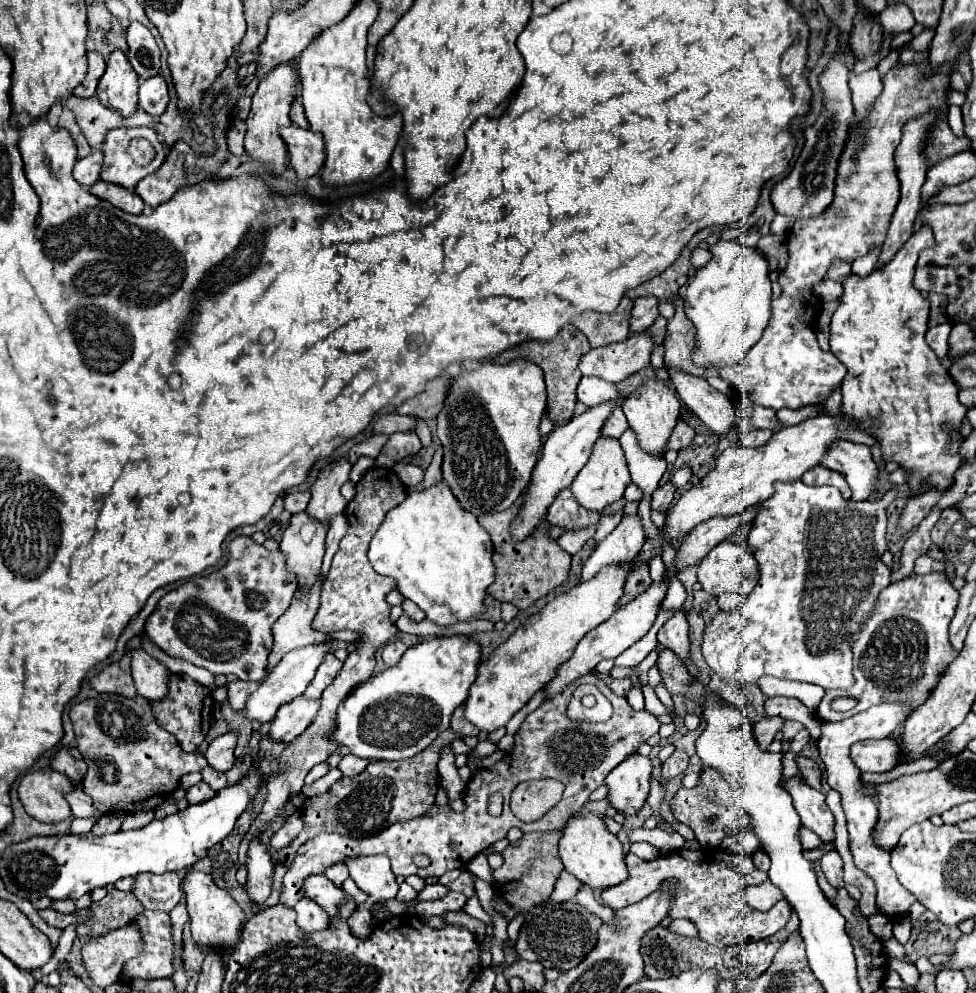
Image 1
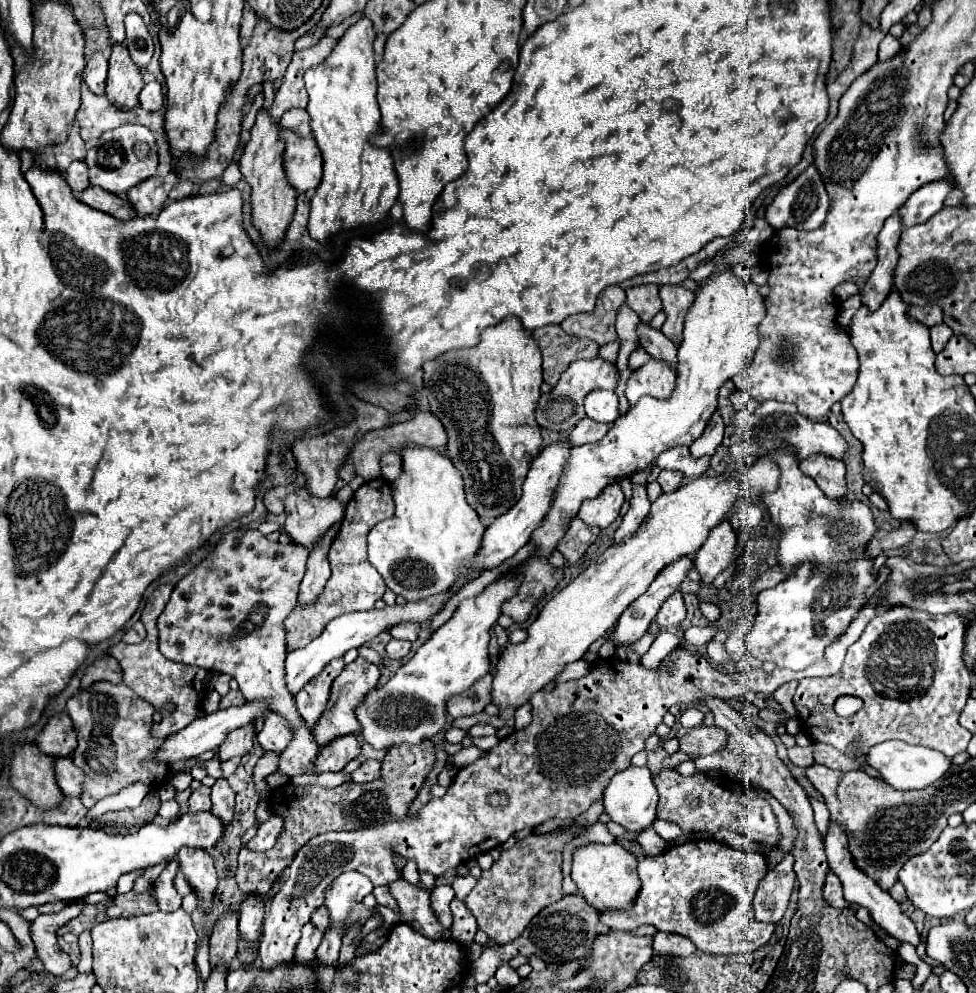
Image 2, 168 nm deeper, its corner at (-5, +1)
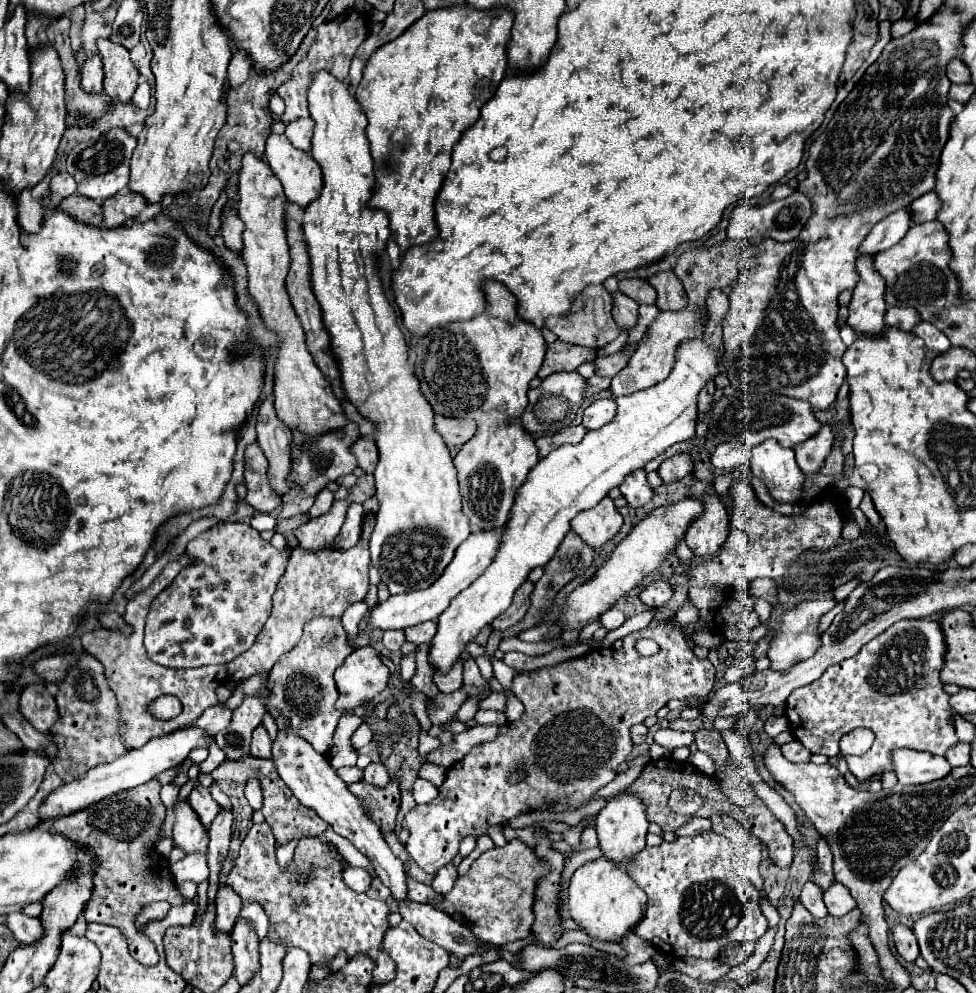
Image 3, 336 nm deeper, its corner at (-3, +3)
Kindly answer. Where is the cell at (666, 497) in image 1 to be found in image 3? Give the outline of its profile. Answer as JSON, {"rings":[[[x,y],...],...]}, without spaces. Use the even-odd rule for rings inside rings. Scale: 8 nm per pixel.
{"rings":[[[686,453],[666,459],[658,469],[658,475],[662,477],[664,483],[676,483],[676,481],[684,479],[688,473],[692,473],[692,461]]]}

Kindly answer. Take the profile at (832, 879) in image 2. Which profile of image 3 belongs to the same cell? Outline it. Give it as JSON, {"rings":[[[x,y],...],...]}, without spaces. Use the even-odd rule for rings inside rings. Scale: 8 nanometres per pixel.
{"rings":[[[808,881],[808,883],[804,885],[802,893],[800,893],[800,901],[802,901],[802,905],[804,905],[814,917],[824,917],[824,915],[828,915],[822,897],[824,897],[822,887],[816,885],[816,883],[812,883],[812,881]]]}

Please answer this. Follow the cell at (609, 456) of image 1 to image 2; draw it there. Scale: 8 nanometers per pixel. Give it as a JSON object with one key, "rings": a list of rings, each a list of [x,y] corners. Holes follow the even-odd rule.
{"rings":[[[610,485],[610,489],[606,489],[600,497],[596,497],[592,501],[584,501],[584,505],[578,511],[578,517],[586,525],[606,529],[620,515],[622,503],[624,503],[624,495],[622,495],[620,487]]]}

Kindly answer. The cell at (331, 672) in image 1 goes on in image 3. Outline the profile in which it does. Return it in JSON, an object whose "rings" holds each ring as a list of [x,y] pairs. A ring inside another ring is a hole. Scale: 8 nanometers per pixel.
{"rings":[[[316,617],[308,621],[300,643],[284,653],[270,669],[270,713],[278,721],[278,727],[290,725],[294,733],[310,741],[312,747],[324,755],[332,745],[332,733],[342,715],[334,707],[338,691],[332,675],[354,649],[369,645],[369,641],[370,631],[359,629],[356,641],[349,643],[346,631],[340,627],[340,619]]]}

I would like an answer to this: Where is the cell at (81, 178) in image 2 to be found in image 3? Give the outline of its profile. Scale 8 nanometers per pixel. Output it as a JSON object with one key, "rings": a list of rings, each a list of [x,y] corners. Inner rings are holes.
{"rings":[[[62,171],[62,173],[58,173],[58,175],[52,177],[50,193],[52,193],[58,201],[62,201],[62,199],[74,195],[76,187],[78,187],[78,183],[74,183],[74,177],[70,177],[68,171]]]}

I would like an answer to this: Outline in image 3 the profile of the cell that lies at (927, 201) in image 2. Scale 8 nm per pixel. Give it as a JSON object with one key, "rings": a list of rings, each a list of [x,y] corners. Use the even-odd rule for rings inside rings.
{"rings":[[[902,207],[902,211],[894,211],[894,215],[888,215],[886,219],[882,219],[882,223],[878,223],[870,235],[864,239],[862,247],[858,249],[858,253],[878,253],[884,251],[892,245],[896,245],[912,227],[912,209],[910,207]]]}

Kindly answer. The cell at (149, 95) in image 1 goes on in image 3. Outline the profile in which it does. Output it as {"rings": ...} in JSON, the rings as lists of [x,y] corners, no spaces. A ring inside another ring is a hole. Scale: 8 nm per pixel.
{"rings":[[[142,83],[142,85],[138,85],[138,89],[136,89],[136,93],[134,93],[134,97],[132,97],[132,103],[136,105],[136,107],[140,107],[140,109],[148,109],[148,105],[150,105],[150,85],[148,83]]]}

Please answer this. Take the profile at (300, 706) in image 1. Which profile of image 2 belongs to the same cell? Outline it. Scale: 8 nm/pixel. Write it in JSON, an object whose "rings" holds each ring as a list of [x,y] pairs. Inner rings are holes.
{"rings":[[[268,713],[262,731],[258,731],[256,735],[260,747],[264,751],[274,751],[274,753],[282,753],[290,739],[292,735],[288,733],[288,725],[284,725],[284,721],[280,721],[280,717],[276,717],[274,713]]]}

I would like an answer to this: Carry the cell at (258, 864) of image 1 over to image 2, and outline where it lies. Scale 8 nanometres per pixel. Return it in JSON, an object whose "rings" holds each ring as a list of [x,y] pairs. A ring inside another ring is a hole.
{"rings":[[[246,897],[240,907],[240,939],[248,943],[258,943],[262,935],[262,921],[264,921],[264,901],[260,897]]]}

